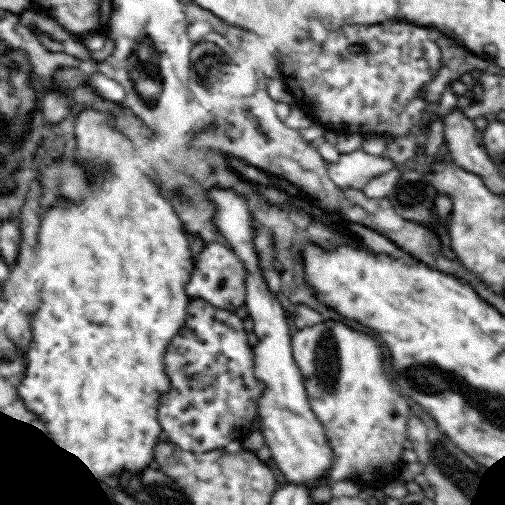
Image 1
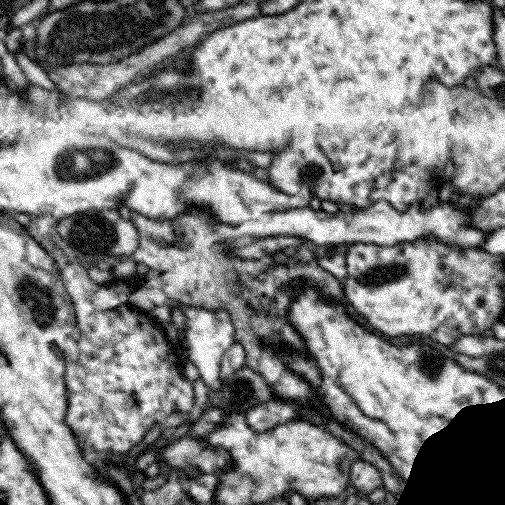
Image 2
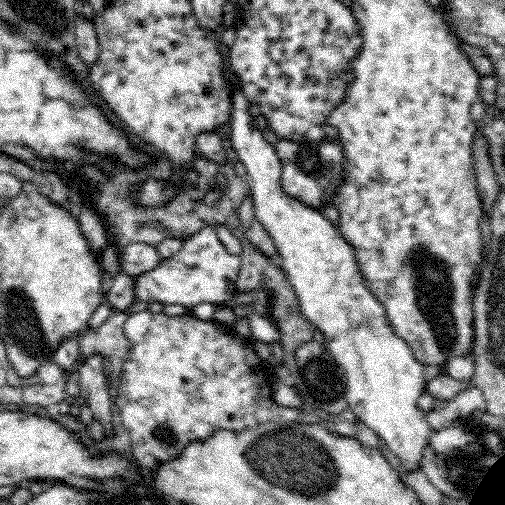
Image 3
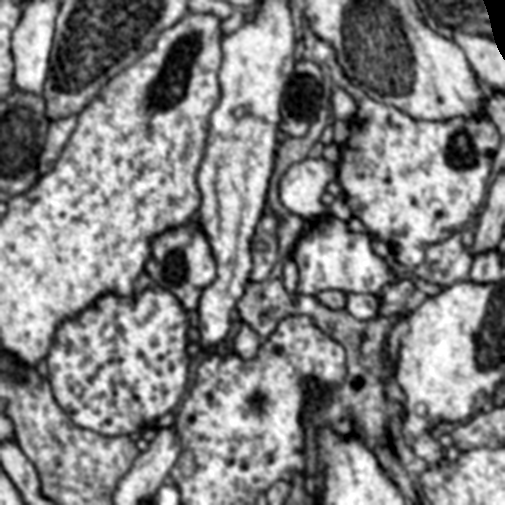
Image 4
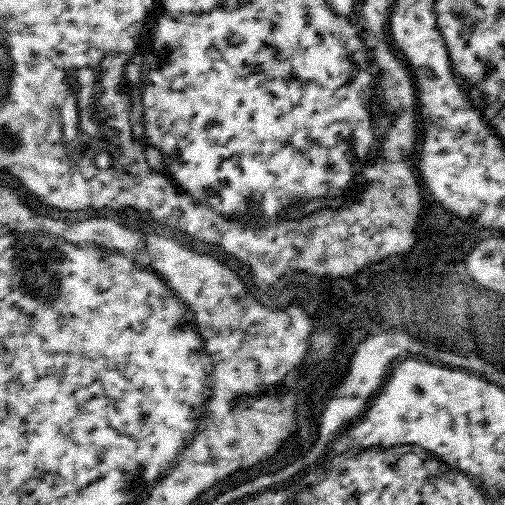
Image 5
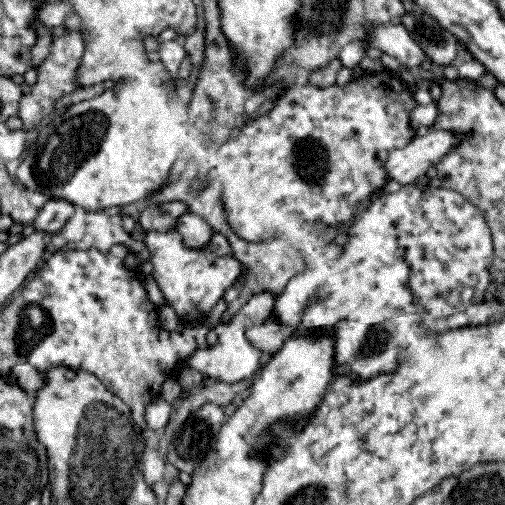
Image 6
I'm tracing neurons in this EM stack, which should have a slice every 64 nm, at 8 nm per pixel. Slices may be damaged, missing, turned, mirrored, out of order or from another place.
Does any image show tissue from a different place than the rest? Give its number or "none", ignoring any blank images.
5

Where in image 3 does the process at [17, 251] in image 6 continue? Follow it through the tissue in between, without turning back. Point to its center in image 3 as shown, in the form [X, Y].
[92, 382]

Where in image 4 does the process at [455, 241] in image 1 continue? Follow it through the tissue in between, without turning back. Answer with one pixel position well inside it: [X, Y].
[461, 341]

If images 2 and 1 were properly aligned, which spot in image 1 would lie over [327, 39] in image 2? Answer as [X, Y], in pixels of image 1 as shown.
[86, 304]

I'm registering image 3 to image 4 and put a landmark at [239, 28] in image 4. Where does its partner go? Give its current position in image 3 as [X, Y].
[416, 392]

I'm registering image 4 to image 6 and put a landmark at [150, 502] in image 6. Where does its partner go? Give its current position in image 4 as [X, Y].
[315, 20]

